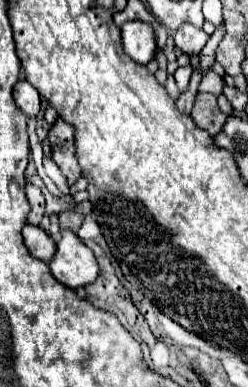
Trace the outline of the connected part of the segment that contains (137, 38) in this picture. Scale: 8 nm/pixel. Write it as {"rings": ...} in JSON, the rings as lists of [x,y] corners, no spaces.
{"rings":[[[134,20],[122,24],[124,52],[138,64],[148,64],[156,56],[156,36],[150,24]]]}

